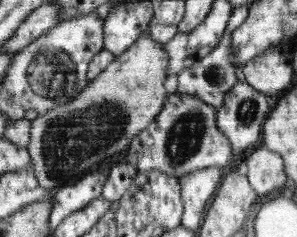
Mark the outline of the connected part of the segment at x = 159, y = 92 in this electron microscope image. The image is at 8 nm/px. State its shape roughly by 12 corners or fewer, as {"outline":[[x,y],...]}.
{"outline":[[150,26],[88,90],[32,121],[54,192],[162,113],[170,55]]}

